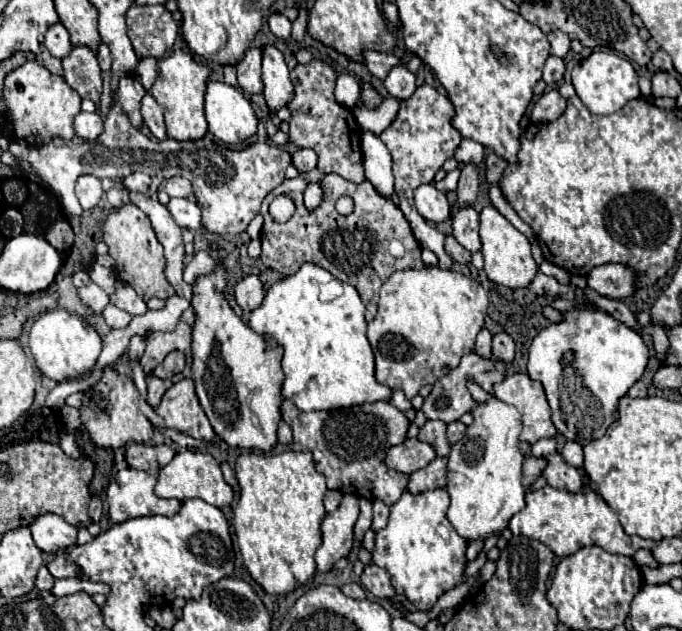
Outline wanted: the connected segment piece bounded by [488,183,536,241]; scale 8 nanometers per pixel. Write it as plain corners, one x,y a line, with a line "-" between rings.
490,183
488,185
488,197
490,197
490,201
492,201
492,205
520,231
520,233
524,233
530,241
534,241
536,237
534,237
534,233
532,233
532,229
516,215
516,211
510,207
510,203
504,199
504,195
502,195
502,191
500,191
500,187
498,185
494,185
494,183

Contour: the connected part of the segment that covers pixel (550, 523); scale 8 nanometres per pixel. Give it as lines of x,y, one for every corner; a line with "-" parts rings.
584,475
584,487
576,493
552,489
548,485
534,493
528,493
526,507
512,517
508,528
513,535
542,541
558,557
574,555
574,551
578,551
580,547
588,547
588,545
598,545
604,551
632,557
638,549
652,549
656,545
654,541
646,541
636,535
630,537
624,533
620,521
616,519
616,513
608,507
608,503
602,497
598,497
596,491
590,489
588,475

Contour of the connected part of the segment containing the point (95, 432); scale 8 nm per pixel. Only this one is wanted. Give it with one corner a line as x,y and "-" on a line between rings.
106,367
100,381
92,385
88,391
84,391
80,417
82,417
86,431
90,433
92,441
98,447
118,449
126,443
146,443
152,437
154,427
140,411
138,399
140,399
140,393
134,381
114,367

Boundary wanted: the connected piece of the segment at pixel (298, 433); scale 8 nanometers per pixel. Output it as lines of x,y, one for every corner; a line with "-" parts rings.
286,399
282,403
282,419
294,431
292,451
312,453
316,469
324,473
328,481
328,489
338,489
342,493
370,501
382,499
386,505
392,505
400,499
402,491
408,485
408,475
390,471
384,465
384,457
388,447
398,445
406,439
410,421
394,405
388,401
376,401
334,411
302,413
294,407
292,401

